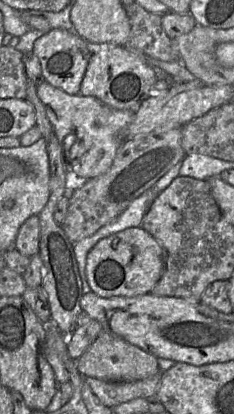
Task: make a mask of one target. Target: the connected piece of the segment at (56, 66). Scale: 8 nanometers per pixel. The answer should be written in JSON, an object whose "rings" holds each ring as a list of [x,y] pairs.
{"rings":[[[52,28],[34,42],[32,52],[40,62],[42,75],[46,82],[67,94],[75,95],[79,93],[80,85],[90,59],[90,52],[85,39],[72,29]]]}

